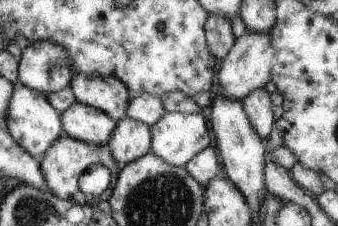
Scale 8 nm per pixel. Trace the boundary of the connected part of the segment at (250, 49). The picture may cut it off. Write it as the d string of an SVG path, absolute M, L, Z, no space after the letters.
M246 31L243 36L236 38L228 54L219 61L213 94L221 94L228 98L237 98L243 101L244 97L249 95L251 91L265 87L272 76L272 67L276 62L271 40L269 32Z

